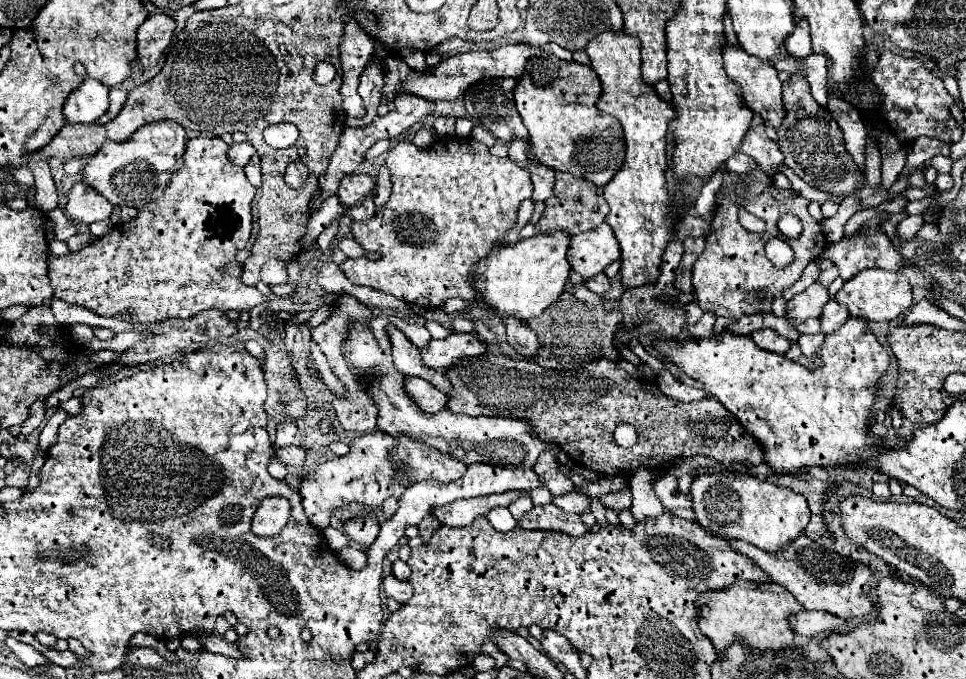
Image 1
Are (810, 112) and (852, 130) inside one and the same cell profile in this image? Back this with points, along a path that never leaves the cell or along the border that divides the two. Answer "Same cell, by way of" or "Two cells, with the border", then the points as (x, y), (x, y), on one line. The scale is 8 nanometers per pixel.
Two cells, with the border (826, 108), (843, 132), (843, 143), (847, 153), (851, 155), (863, 175)

